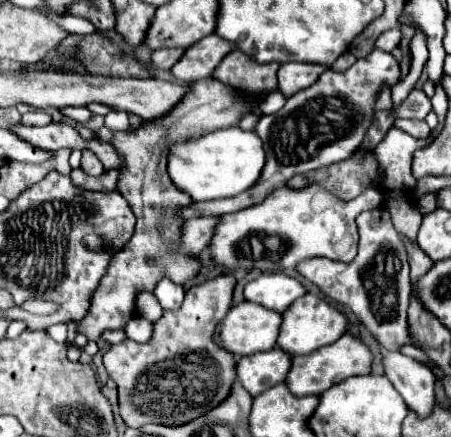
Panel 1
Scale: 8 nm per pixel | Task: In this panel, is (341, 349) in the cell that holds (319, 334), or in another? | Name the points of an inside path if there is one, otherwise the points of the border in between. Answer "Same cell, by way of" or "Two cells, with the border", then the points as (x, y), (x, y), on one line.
Two cells, with the border (293, 357), (318, 351), (318, 348), (333, 344), (346, 333)

